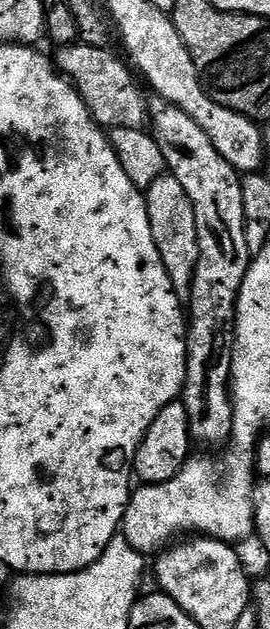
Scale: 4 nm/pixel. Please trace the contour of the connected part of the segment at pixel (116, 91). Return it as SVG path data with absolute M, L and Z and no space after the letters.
M81 42L71 47L59 47L56 51L56 67L64 78L73 83L99 127L143 130L148 123L147 96L142 96L138 88L139 80L131 64L125 58L117 59L111 51L107 48L93 48Z

